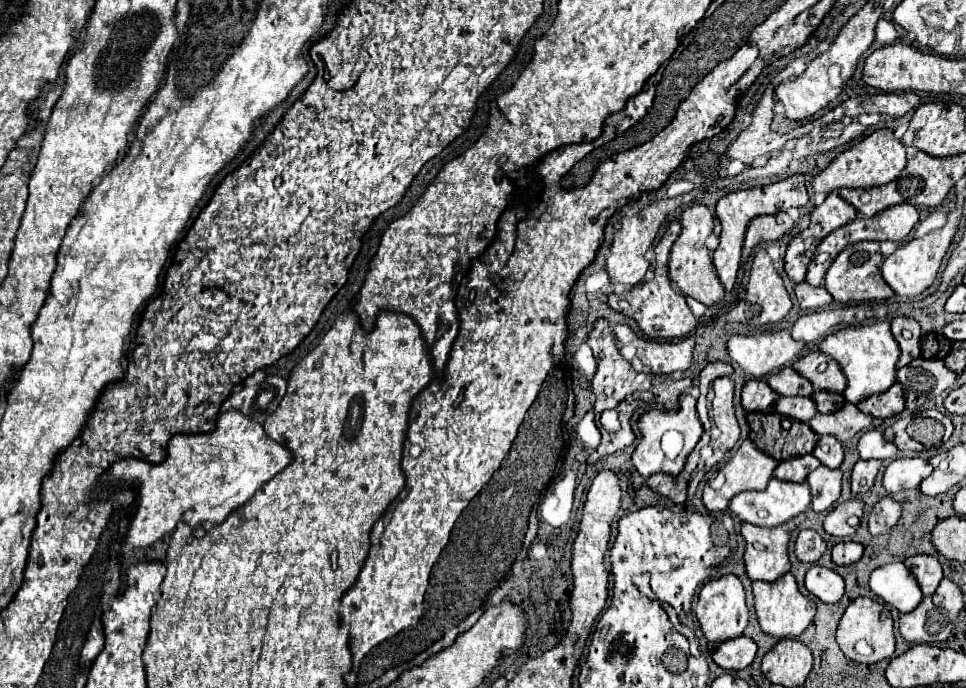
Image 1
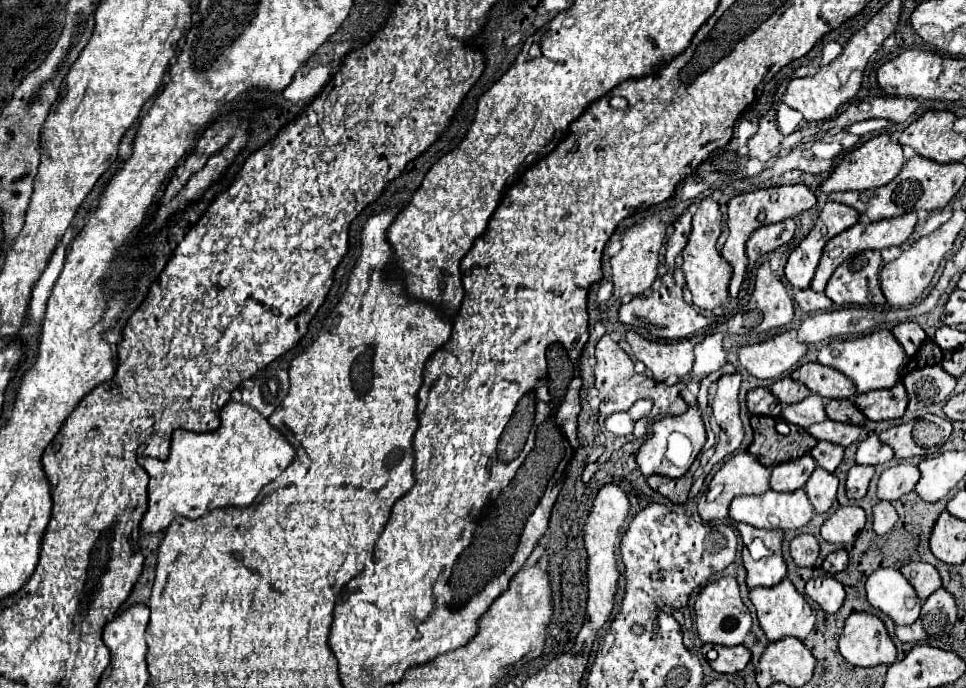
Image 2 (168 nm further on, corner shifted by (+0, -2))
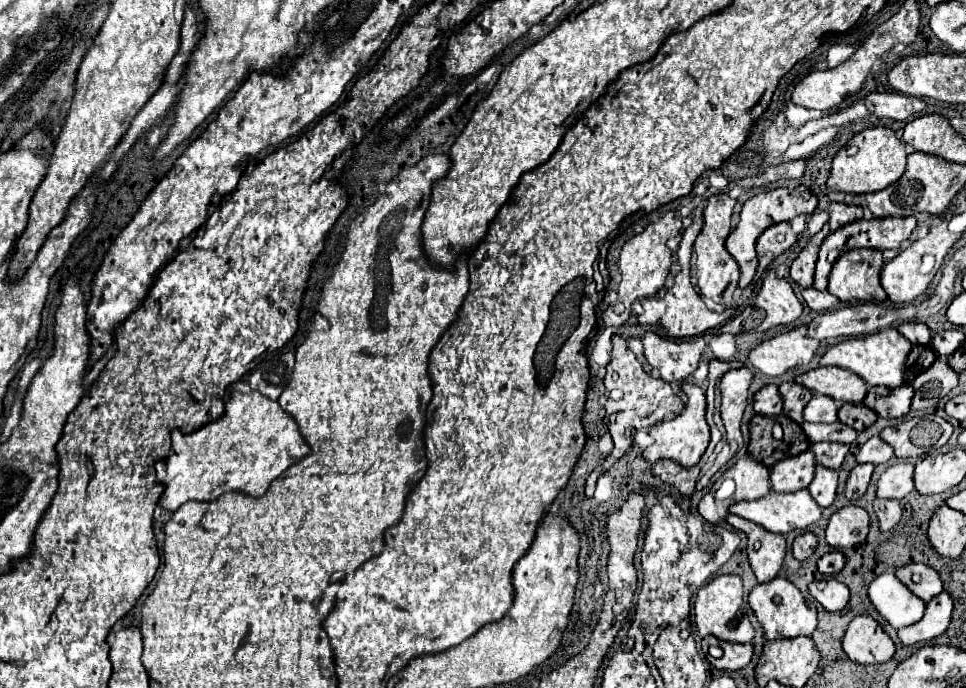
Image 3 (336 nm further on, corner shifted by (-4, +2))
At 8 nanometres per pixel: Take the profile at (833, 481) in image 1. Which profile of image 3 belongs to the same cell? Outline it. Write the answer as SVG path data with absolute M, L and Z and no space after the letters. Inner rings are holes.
M817 464L815 478L809 486L809 492L821 508L831 506L831 502L835 500L835 494L837 494L837 470Z

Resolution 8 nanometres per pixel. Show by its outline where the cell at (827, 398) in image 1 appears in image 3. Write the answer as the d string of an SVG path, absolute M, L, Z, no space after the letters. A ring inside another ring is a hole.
M845 402L841 408L839 408L839 420L851 428L855 428L857 432L869 428L875 420L877 420L877 414L873 410L869 410L865 404L849 404Z

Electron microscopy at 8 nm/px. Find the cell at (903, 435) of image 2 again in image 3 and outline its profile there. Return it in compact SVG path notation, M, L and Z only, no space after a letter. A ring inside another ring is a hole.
M905 420L899 426L887 426L881 432L881 438L893 446L897 458L913 458L913 456L923 456L925 450L917 448L915 444L909 444L909 428L913 428L915 420Z

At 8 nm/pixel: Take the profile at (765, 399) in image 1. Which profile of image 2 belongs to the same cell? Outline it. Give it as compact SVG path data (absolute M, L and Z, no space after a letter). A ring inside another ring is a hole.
M753 388L747 394L747 408L751 414L771 416L771 410L775 404L777 404L777 398L771 394L769 388Z

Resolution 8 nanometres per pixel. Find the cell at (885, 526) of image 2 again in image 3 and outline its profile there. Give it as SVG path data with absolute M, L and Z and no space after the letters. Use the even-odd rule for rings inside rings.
M877 498L873 502L873 508L875 508L875 514L879 518L879 528L881 530L891 530L899 524L901 520L901 506L897 500L883 500L883 498Z

